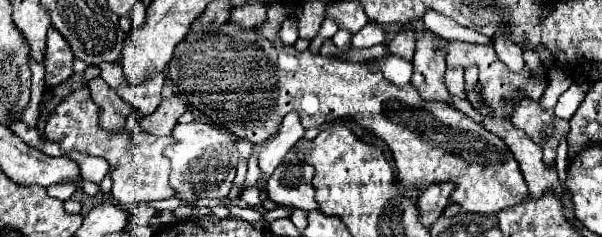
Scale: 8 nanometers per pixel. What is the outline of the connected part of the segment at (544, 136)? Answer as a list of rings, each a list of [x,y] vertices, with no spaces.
[[[523,94],[521,102],[515,106],[511,122],[515,122],[515,126],[519,126],[533,142],[541,144],[543,160],[551,166],[555,162],[559,140],[569,134],[569,122],[557,118],[553,110],[541,108],[537,102],[527,98],[527,94]]]

